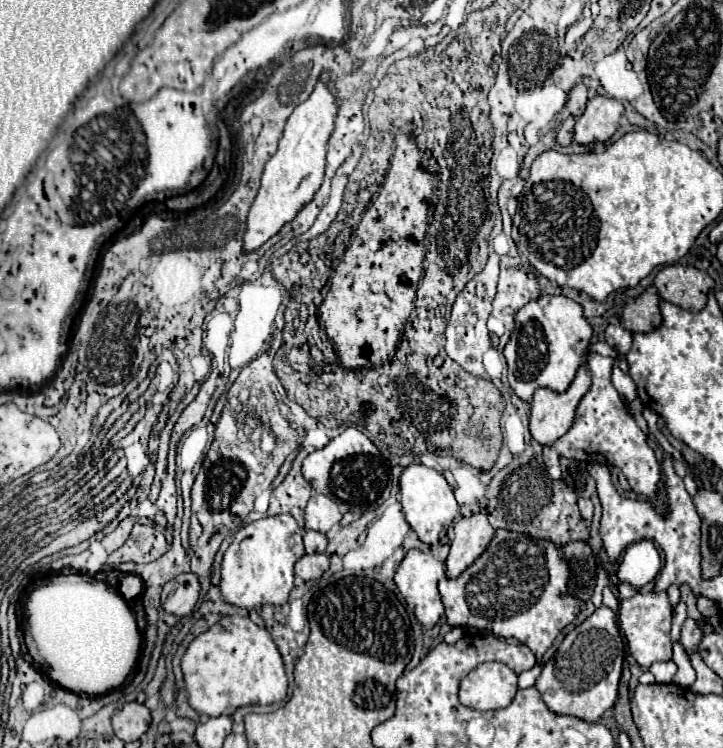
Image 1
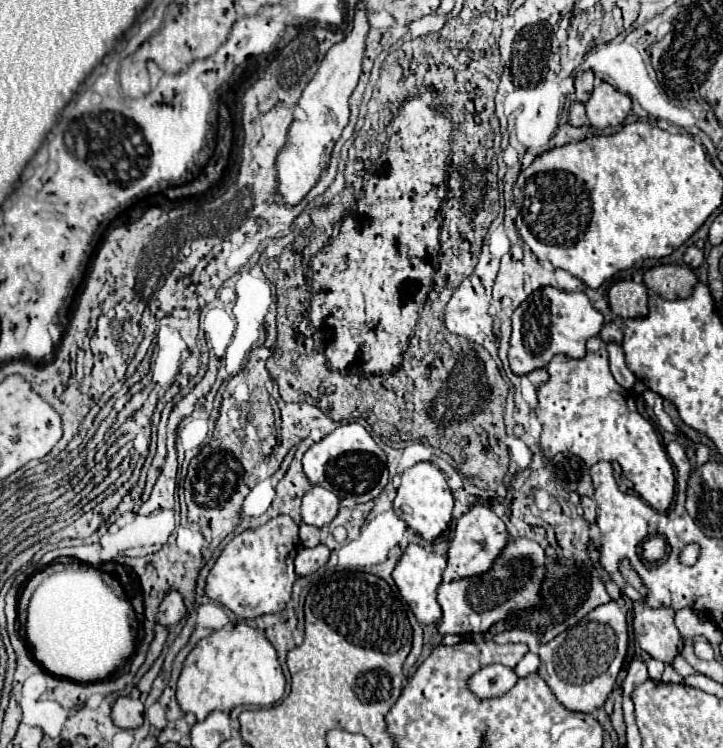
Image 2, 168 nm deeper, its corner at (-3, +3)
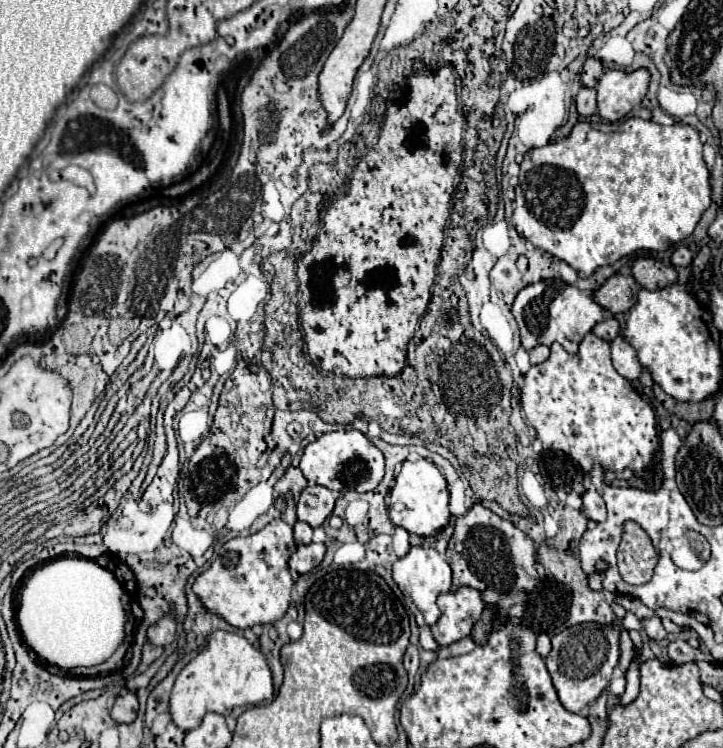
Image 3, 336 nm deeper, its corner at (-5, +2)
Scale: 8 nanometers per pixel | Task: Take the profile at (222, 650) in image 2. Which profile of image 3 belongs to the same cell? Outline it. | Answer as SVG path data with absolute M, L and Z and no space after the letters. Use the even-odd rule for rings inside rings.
M217 629L209 635L207 647L179 673L171 693L169 713L179 729L191 731L201 725L209 711L225 713L239 705L259 705L271 701L273 695L273 675L261 649L251 645L241 633Z

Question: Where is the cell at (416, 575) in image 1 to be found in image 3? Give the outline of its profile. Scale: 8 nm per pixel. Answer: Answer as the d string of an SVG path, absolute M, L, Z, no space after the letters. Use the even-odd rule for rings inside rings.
M411 547L411 551L393 565L393 579L403 591L405 605L415 616L417 624L420 627L435 625L441 617L441 611L435 603L437 595L451 589L451 567L443 559L443 555L439 555L433 547Z

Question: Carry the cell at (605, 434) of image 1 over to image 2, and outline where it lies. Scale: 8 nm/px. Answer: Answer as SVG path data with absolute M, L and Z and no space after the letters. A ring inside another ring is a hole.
M599 336L587 340L585 358L567 358L557 354L547 364L549 380L537 388L537 420L543 424L541 448L547 458L559 452L579 456L587 466L595 462L619 462L623 474L633 482L635 492L655 510L667 512L673 502L675 476L673 466L659 442L653 424L637 410L635 398L619 386L609 372L607 348Z

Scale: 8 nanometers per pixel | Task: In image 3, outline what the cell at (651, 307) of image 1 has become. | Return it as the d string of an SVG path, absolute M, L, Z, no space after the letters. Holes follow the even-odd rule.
M613 275L605 281L605 285L601 285L595 291L593 299L601 307L617 315L617 313L627 313L637 303L637 293L639 293L639 285L631 275L629 277Z

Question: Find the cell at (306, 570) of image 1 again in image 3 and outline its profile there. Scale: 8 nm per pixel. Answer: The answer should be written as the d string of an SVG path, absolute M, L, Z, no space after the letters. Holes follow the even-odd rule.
M309 543L309 545L301 545L297 547L297 551L291 555L289 559L289 567L297 573L309 573L311 569L315 569L323 557L325 557L325 545L323 543Z

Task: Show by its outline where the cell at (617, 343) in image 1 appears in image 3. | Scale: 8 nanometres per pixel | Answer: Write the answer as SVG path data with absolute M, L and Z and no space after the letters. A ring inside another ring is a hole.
M617 319L601 321L601 323L597 323L597 325L593 327L593 333L595 333L597 337L601 337L603 341L611 343L611 341L619 335L619 323L617 323Z

